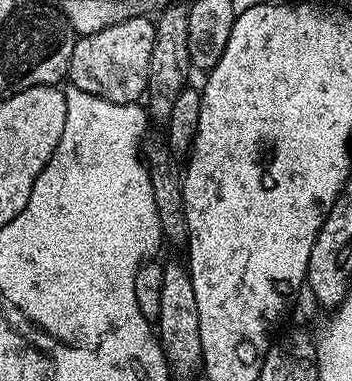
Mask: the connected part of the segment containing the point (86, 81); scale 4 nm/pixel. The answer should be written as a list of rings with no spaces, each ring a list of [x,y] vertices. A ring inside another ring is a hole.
[[[145,17],[125,19],[122,23],[103,28],[101,32],[78,37],[67,75],[71,85],[115,104],[140,103],[147,88],[151,48],[155,44],[154,19]]]

